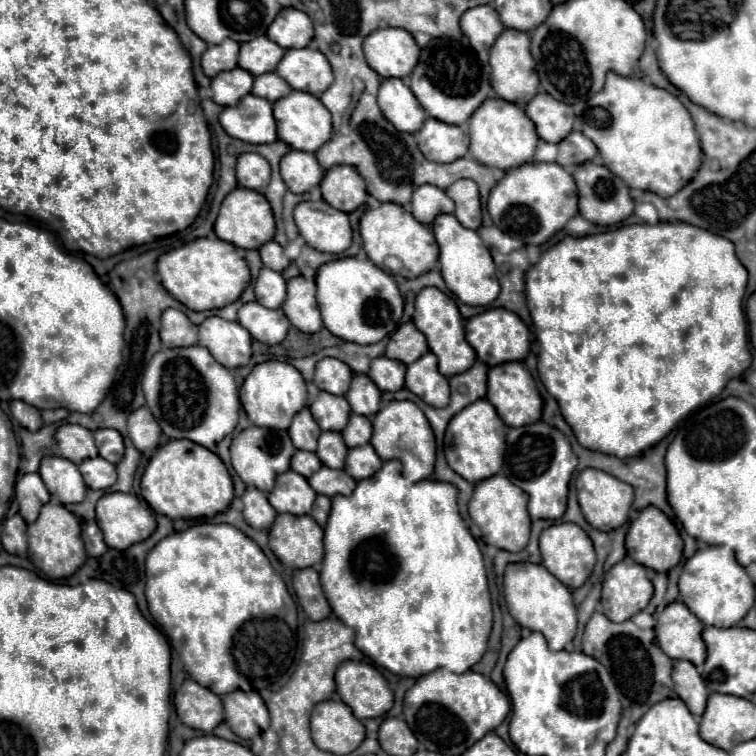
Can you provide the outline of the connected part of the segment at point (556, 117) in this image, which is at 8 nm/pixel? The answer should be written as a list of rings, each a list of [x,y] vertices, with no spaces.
[[[537,94],[525,106],[525,112],[537,126],[539,138],[545,142],[559,144],[561,138],[567,138],[567,134],[573,130],[573,108],[549,94]]]

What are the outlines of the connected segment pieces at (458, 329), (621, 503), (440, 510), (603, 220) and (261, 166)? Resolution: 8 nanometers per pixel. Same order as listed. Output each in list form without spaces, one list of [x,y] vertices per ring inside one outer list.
[[[423,288],[417,298],[415,298],[415,314],[413,314],[413,324],[425,334],[427,344],[431,352],[439,358],[439,370],[443,376],[453,376],[469,370],[473,362],[477,360],[475,350],[467,344],[465,340],[465,330],[463,330],[463,318],[457,310],[457,304],[453,298],[443,294],[437,288]]]
[[[585,468],[575,480],[575,490],[577,490],[577,500],[581,506],[581,512],[593,528],[597,528],[601,532],[611,532],[627,522],[629,508],[633,502],[633,488],[629,484],[617,480],[615,476],[611,476],[603,470]]]
[[[387,460],[383,462],[383,468],[377,474],[373,474],[371,478],[359,480],[351,496],[335,496],[333,506],[335,508],[331,508],[329,522],[325,526],[325,558],[323,558],[323,570],[321,570],[321,586],[329,600],[329,606],[333,608],[333,614],[341,622],[345,622],[349,628],[355,630],[355,646],[365,656],[369,656],[375,666],[407,678],[419,678],[437,668],[447,668],[447,670],[453,670],[455,674],[461,674],[469,670],[473,664],[477,664],[487,650],[487,638],[491,634],[491,594],[489,594],[481,550],[475,538],[471,536],[469,528],[465,526],[463,518],[459,516],[457,488],[453,484],[439,482],[439,480],[409,482],[409,478],[401,474],[401,462]]]
[[[593,162],[579,164],[573,170],[573,178],[579,188],[579,214],[585,220],[599,226],[613,226],[633,214],[633,200],[629,196],[629,188],[621,178],[611,174],[605,166],[597,166]]]
[[[247,152],[237,158],[239,186],[251,188],[251,190],[265,190],[269,184],[269,176],[271,176],[271,168],[263,156]]]

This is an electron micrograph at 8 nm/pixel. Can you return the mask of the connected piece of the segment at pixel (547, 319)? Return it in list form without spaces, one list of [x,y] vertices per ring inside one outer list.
[[[661,222],[661,224],[631,224],[621,226],[611,232],[583,236],[583,238],[565,238],[541,254],[541,260],[531,266],[525,274],[525,296],[527,308],[533,318],[537,342],[541,348],[539,354],[539,378],[545,384],[547,392],[559,402],[565,422],[573,428],[579,444],[593,452],[603,452],[617,458],[635,456],[653,444],[661,442],[673,426],[685,418],[697,406],[704,406],[711,398],[721,394],[727,380],[739,376],[751,364],[751,354],[747,348],[747,320],[741,308],[745,296],[747,270],[737,260],[733,242],[707,232],[703,228],[685,224],[685,222]]]

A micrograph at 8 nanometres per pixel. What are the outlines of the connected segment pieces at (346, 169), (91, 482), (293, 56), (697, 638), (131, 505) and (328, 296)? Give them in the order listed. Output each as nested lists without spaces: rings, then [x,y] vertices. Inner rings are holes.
[[[333,166],[321,180],[321,194],[329,206],[341,212],[353,212],[365,204],[367,186],[353,166]]]
[[[89,458],[79,464],[79,470],[85,478],[85,484],[93,490],[107,490],[115,484],[117,472],[111,462],[105,462],[105,458]]]
[[[315,48],[287,50],[285,58],[277,64],[277,74],[281,74],[291,88],[313,96],[323,94],[333,82],[327,58]]]
[[[671,602],[655,624],[659,648],[673,660],[689,660],[697,668],[705,662],[705,642],[701,638],[703,622],[683,604]]]
[[[111,492],[101,496],[97,502],[97,524],[105,544],[115,550],[127,550],[147,540],[157,526],[151,512],[153,510],[133,494]]]
[[[339,258],[331,260],[317,270],[317,302],[323,318],[323,326],[345,342],[357,342],[369,346],[373,342],[391,336],[403,314],[403,298],[391,274],[377,268],[371,260]]]

